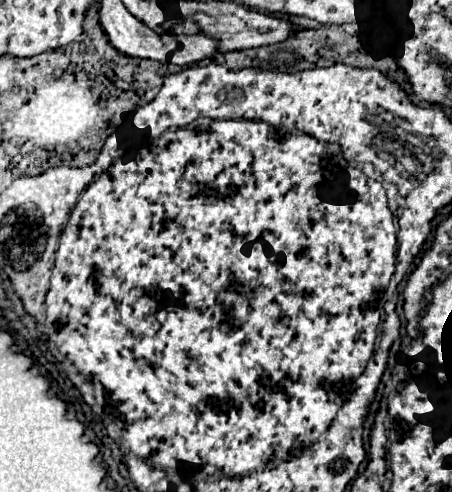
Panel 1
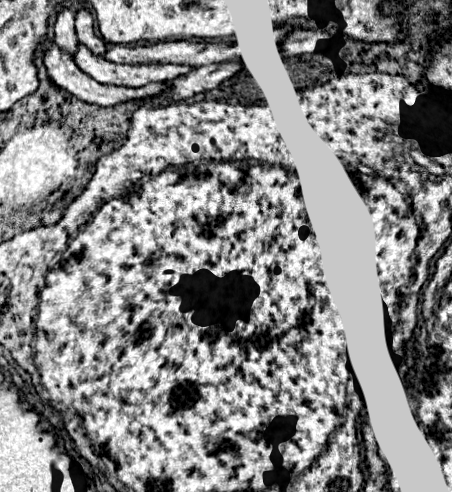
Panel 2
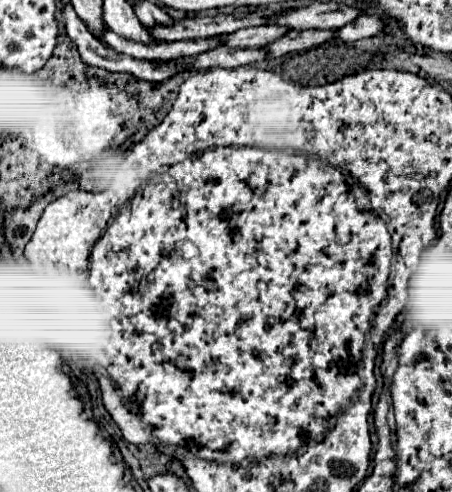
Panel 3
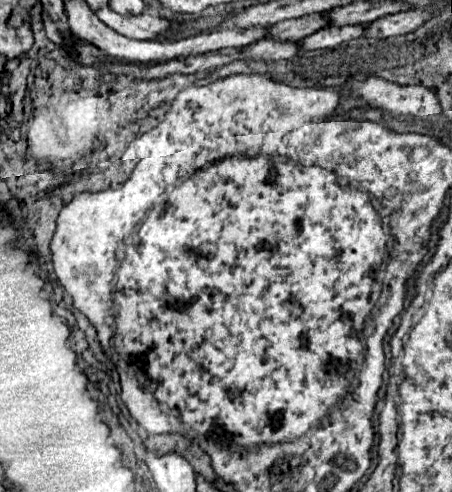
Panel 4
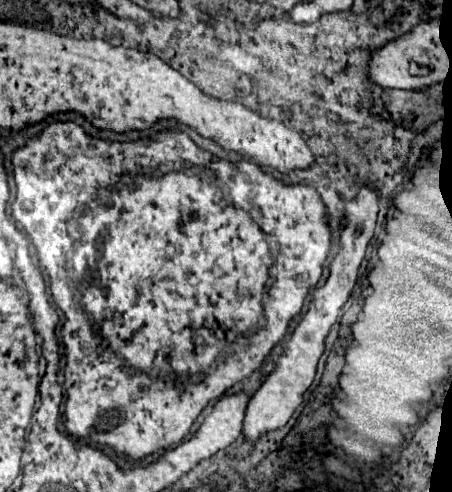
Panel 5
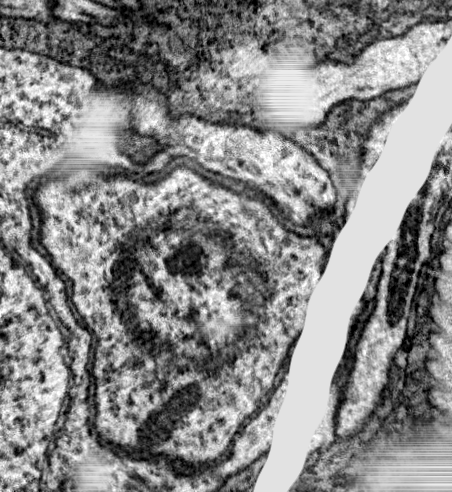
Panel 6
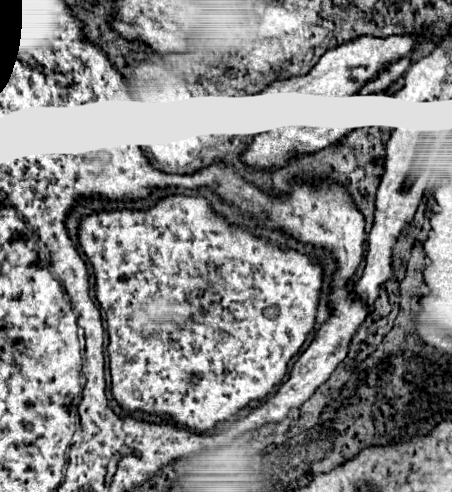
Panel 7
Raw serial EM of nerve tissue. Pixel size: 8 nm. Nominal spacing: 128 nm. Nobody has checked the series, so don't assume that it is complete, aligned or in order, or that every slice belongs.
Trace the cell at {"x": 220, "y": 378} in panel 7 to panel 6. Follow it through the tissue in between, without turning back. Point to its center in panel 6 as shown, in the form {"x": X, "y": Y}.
{"x": 187, "y": 296}

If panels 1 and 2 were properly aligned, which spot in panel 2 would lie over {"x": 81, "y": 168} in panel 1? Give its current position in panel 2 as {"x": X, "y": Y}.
{"x": 48, "y": 223}

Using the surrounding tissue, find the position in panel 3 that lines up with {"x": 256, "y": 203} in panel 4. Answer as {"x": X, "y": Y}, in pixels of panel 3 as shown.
{"x": 244, "y": 205}

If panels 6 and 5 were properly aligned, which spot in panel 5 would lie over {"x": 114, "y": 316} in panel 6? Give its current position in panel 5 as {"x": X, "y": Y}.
{"x": 86, "y": 290}

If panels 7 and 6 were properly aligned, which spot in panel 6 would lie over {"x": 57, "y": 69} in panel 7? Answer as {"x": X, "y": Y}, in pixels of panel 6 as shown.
{"x": 33, "y": 136}

